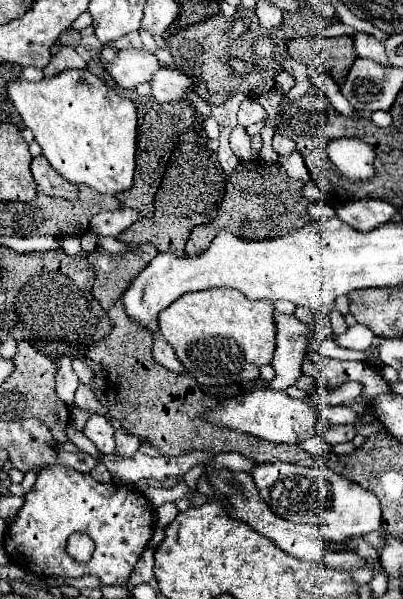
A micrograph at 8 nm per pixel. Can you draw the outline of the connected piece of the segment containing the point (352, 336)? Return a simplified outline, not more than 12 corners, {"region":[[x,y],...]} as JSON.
{"region":[[361,324],[335,336],[349,350],[367,350],[375,336]]}

